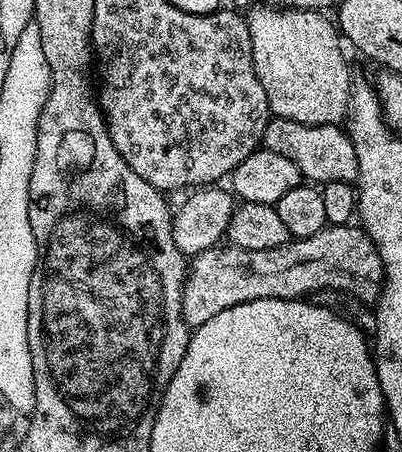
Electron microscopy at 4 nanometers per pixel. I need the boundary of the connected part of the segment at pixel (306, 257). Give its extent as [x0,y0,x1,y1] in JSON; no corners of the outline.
[182,224,383,328]

